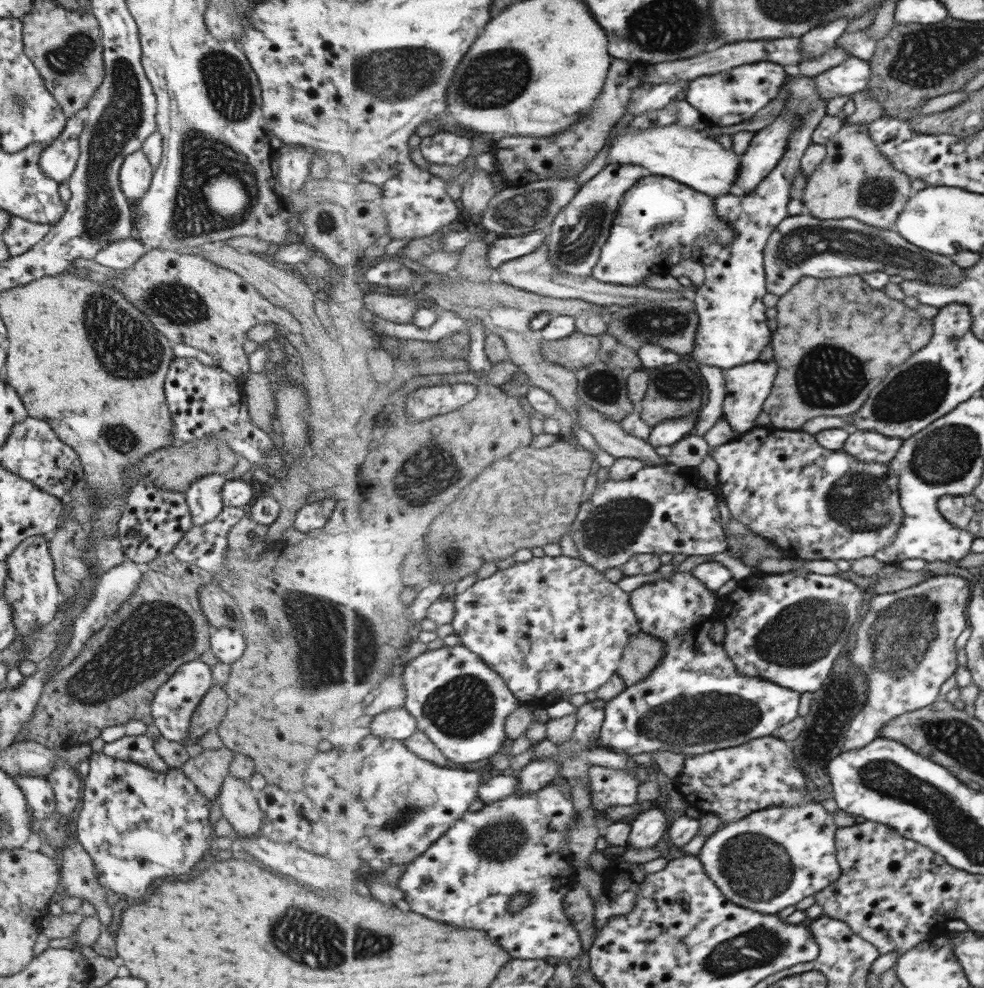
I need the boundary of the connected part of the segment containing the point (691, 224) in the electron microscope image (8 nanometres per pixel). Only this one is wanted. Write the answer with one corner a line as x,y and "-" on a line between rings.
649,175
643,177
635,186
632,186
623,196
619,213
615,218
611,235
601,250
597,266
592,277
603,283
624,286
640,286
647,276
658,273
666,273
675,264
694,258
698,253
695,246
701,237
717,239
725,247
735,241
735,228
729,222
723,222
717,216
716,203
713,197
695,190
685,183
677,182
677,179
661,175

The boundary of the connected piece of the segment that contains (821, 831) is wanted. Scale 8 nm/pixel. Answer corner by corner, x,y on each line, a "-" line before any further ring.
822,803
773,805
710,835
698,857
731,902
761,914
777,914
839,880
843,870
837,854
838,829

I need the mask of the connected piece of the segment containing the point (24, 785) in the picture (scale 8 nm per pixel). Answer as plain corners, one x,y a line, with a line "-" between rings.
14,776
17,788
23,793
27,807
40,815
47,815
56,809
56,800
45,776

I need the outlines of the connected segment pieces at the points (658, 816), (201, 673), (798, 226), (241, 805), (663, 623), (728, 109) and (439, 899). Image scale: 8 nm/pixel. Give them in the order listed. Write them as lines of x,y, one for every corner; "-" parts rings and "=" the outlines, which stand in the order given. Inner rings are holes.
659,807
638,812
632,819
632,832
627,846
635,849
661,846
661,838
669,834
672,819
=
199,658
184,662
177,667
177,670
167,679
167,682
157,688
149,706
152,724
155,725
155,728
158,728
160,736
172,742
183,742
188,735
188,726
192,714
211,686
210,666
201,662
=
812,215
788,217
777,226
768,246
764,250
764,268
768,292
782,297
787,294
803,277
833,278
865,275
866,273
883,272
889,275
900,275
903,280
919,279
929,284
948,283
948,286
957,286
965,279
965,269
955,263
952,257
929,252
915,246
901,237
894,229
891,231
869,226
855,218
837,220
820,220
=
227,774
215,800
222,818
232,826
235,836
259,835
262,812
246,780
=
691,572
674,573
668,579
658,580
654,583
647,583
639,588
630,592
631,603
633,610
636,611
637,618
639,618
640,626
643,626
643,630
648,635
653,635
655,638
660,638
666,642
666,653
664,660
660,662
660,665
656,666
656,669
652,672
651,677
647,678
645,682
639,682
635,686
628,687
625,693
619,694
617,698
607,702
604,708
606,718
604,721
604,729
601,733
599,746
605,750
611,750
617,752
617,754
646,754
646,753
659,753
663,751
670,751
675,754
687,755
699,755
706,754
710,751
729,749
730,747
737,747
746,744
756,738
773,736
774,732
793,722
799,716
799,702
801,702
801,693
795,690
778,686
773,682
761,678
749,678
745,673
737,670
733,659
728,655
728,651
724,649
722,644
717,644
711,636
714,623
720,619
720,600
721,597
717,596
717,590
709,590
709,587
701,582
700,578
697,578
=
769,61
736,66
727,72
701,76
690,81
682,98
701,111
703,122
709,125
733,126
753,118
761,108
775,100
789,76
789,70
=
519,782
514,794
488,803
485,808
465,813
444,837
427,849
417,860
403,868
400,890
413,912
461,928
485,930
515,958
523,960
544,959
553,956
559,961
573,960
583,954
580,931
572,925
567,915
564,898
575,888
574,854
566,836
581,822
581,815
574,807
574,799
565,797
550,783
535,792
520,792
-
517,893
532,896
530,904
521,910
511,911
511,900

